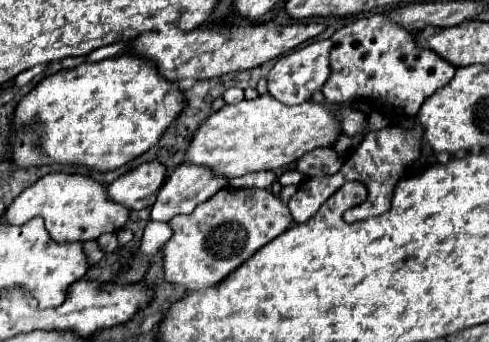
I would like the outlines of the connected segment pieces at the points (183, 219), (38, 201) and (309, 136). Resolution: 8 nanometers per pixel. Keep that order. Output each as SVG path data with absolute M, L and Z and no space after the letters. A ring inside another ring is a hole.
M221 188L191 214L181 214L169 220L169 226L173 236L163 246L165 280L189 290L201 290L217 286L261 246L285 232L291 226L291 216L287 204L277 200L271 190Z
M53 172L23 190L5 210L5 220L9 224L25 224L35 216L45 220L45 228L55 242L71 244L97 240L105 232L119 232L129 218L129 208L109 200L105 186L87 176Z
M269 94L233 106L225 104L199 124L189 140L189 148L185 150L185 162L205 166L227 180L295 164L299 156L313 148L333 146L341 134L341 126L331 110L331 104L321 106L311 100L301 106L285 106Z

